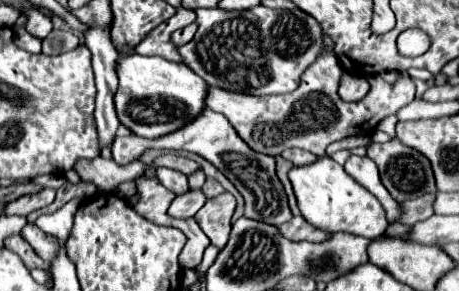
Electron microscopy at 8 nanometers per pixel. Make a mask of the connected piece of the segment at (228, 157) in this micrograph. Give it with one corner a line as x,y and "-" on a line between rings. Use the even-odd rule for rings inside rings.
207,109
207,113
203,113
203,117
197,117
197,121
191,121
191,125
185,125
183,129
179,129
175,133
169,133
167,137
159,137
159,139
141,139
137,135
115,137
115,141
113,141
113,159
119,165
127,165
129,161
137,159
147,147
175,149
175,151
183,149
183,151
197,153
197,155
205,157
207,161
211,161
243,195
243,199
245,199
245,217
249,217
249,219
265,221
265,223
273,223
273,225
283,225
285,221
289,221
293,217
291,209
289,209
289,203
287,203
283,183
279,181
279,177
275,173
275,157
253,151
239,137
239,133
231,127
227,117
223,117
221,113
215,113
215,111

